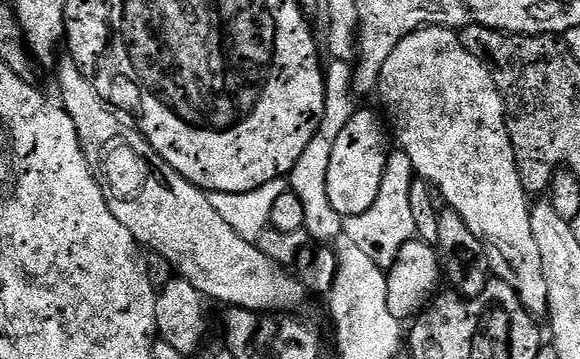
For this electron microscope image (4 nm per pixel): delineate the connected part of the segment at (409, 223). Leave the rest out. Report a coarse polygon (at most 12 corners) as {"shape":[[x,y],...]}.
{"shape":[[390,154],[377,199],[343,233],[385,271],[416,236],[409,155]]}

